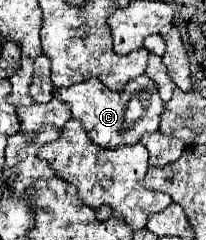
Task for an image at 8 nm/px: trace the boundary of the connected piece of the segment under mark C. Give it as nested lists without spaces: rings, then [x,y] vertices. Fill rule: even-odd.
[[[145,75],[129,81],[121,91],[109,91],[99,79],[93,77],[65,89],[55,89],[53,97],[63,99],[63,103],[69,105],[73,119],[83,123],[83,129],[87,131],[91,143],[103,149],[137,143],[143,133],[153,133],[159,129],[163,113],[163,101],[159,99],[157,87]]]

